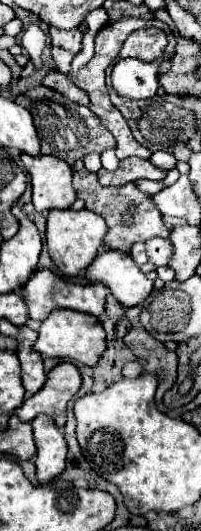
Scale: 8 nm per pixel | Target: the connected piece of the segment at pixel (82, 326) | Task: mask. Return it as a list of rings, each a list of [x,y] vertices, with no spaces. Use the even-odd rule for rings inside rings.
[[[54,309],[50,313],[50,317],[44,319],[38,329],[38,339],[34,343],[34,351],[38,351],[40,355],[46,355],[46,357],[80,361],[88,367],[94,367],[106,351],[106,333],[104,333],[100,319],[90,313],[78,313],[72,309]]]

